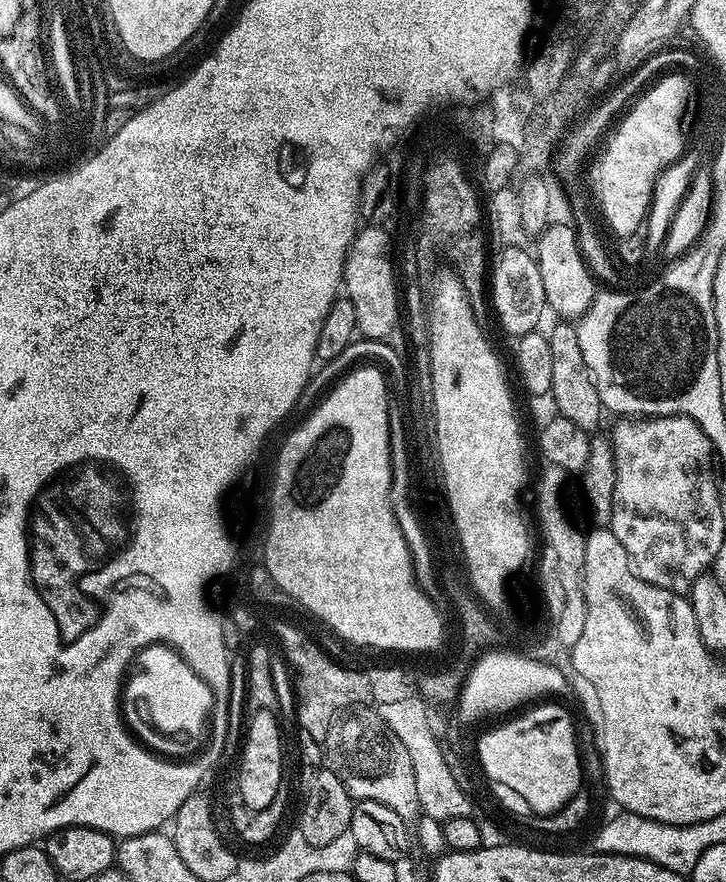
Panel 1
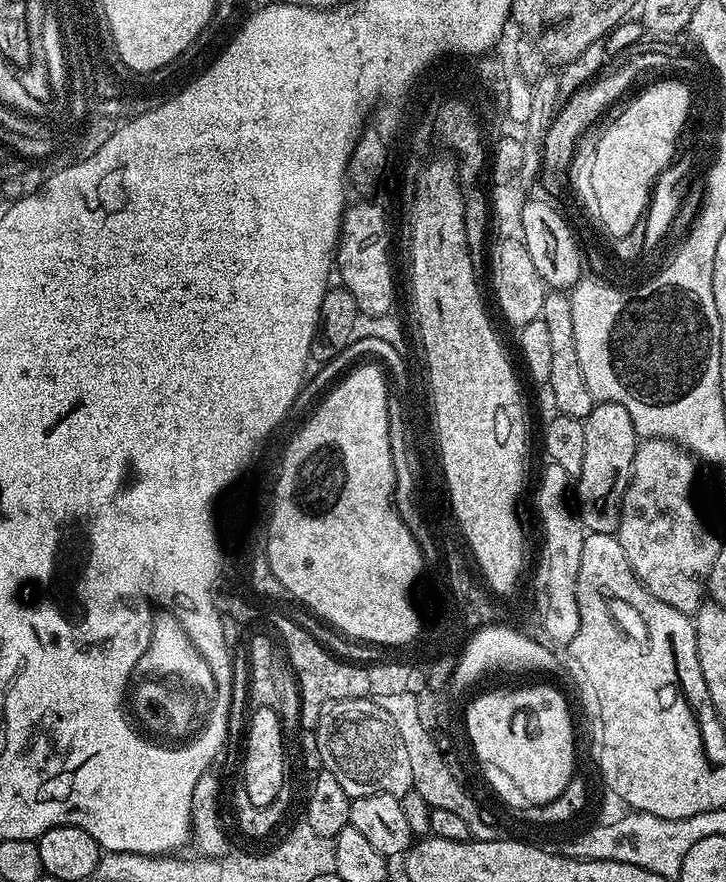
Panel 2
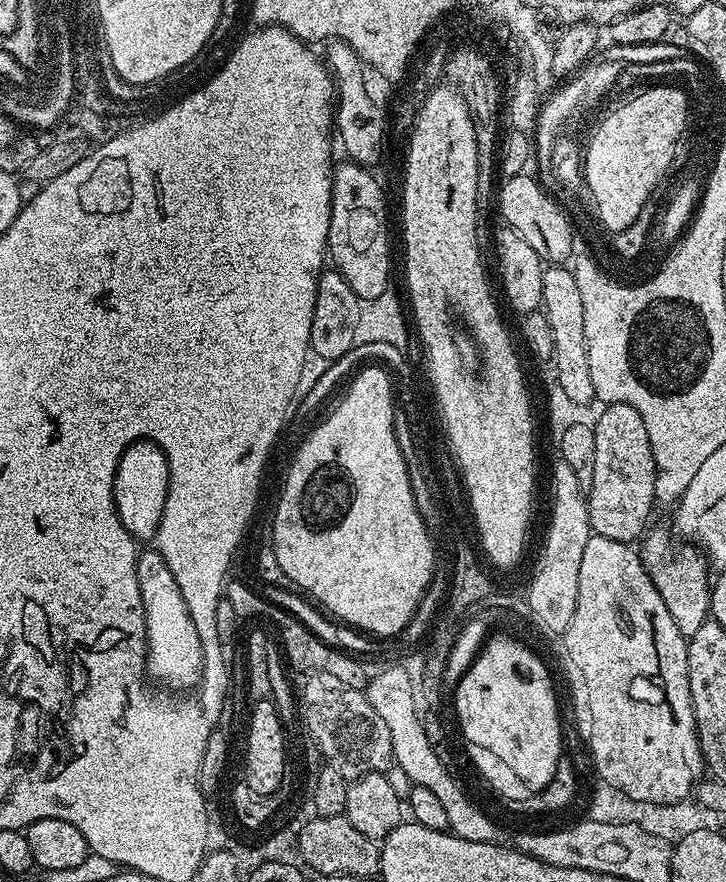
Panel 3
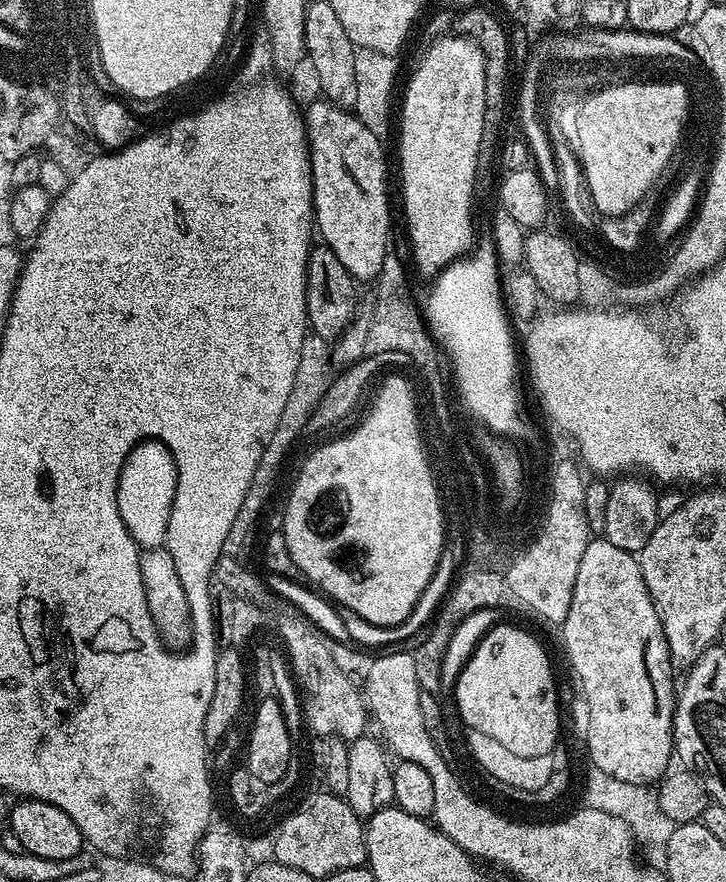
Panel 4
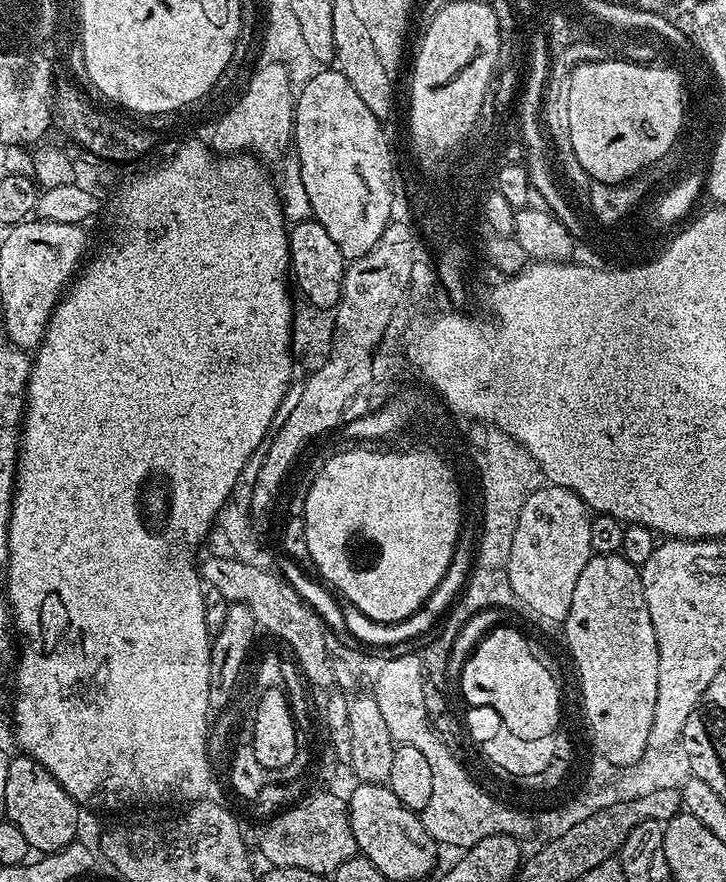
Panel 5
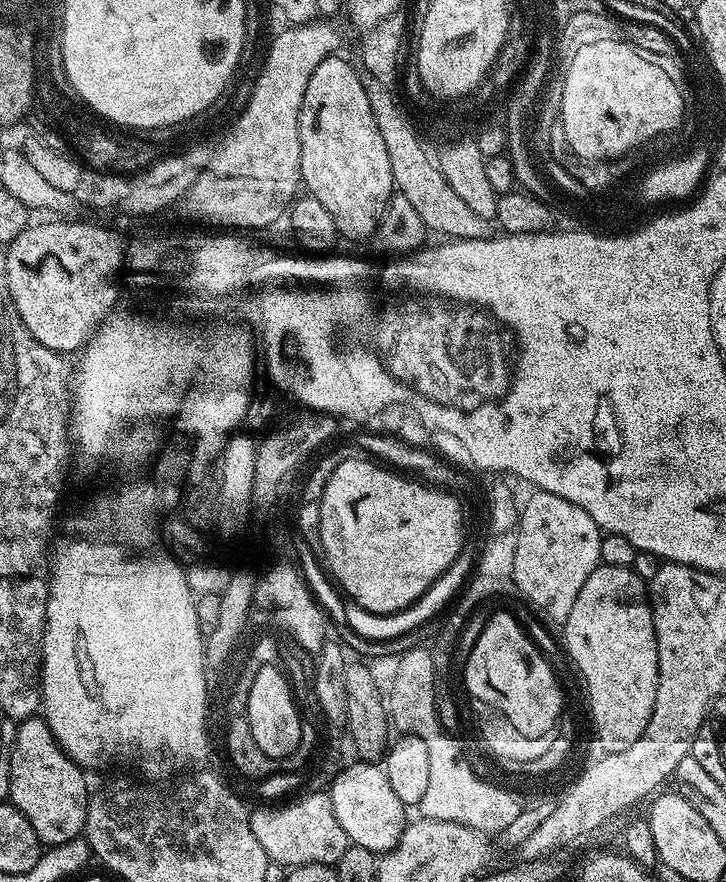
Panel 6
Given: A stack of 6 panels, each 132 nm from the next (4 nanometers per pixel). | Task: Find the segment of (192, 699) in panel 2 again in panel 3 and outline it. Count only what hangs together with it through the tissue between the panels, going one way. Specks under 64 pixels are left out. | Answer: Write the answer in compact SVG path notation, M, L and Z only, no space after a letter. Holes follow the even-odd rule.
M155 547L145 548L148 549L137 555L134 567L136 585L140 591L140 606L144 610L144 629L148 643L146 676L153 685L161 689L173 694L188 694L204 679L202 642L198 638L194 618L190 618L186 598L182 598L182 590L170 566L166 566L166 558L162 558L162 554L157 552Z

